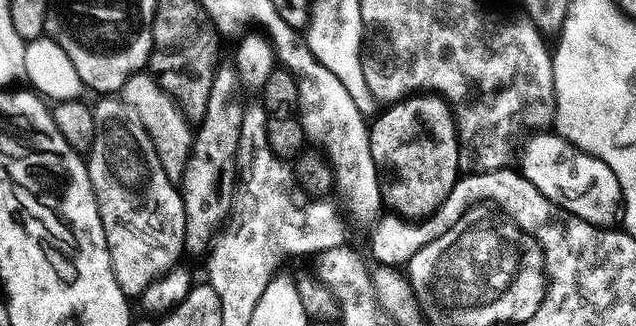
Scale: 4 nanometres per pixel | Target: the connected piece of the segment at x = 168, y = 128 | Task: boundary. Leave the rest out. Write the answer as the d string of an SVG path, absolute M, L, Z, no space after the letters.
M140 72L125 80L121 91L121 101L130 113L139 119L145 132L153 140L153 148L157 148L157 160L161 160L161 168L165 168L165 176L176 184L182 183L183 173L191 156L192 123L181 112L181 108L157 84L157 80L149 72Z

